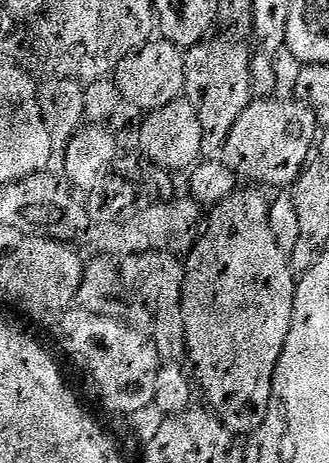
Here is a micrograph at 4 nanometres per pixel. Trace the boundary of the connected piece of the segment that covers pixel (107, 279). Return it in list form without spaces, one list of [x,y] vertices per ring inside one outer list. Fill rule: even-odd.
[[[141,254],[125,258],[96,257],[86,263],[77,295],[78,309],[113,318],[144,334],[156,346],[160,359],[179,360],[186,344],[182,322],[182,286],[185,266],[174,254]],[[155,278],[147,298],[143,293]]]

